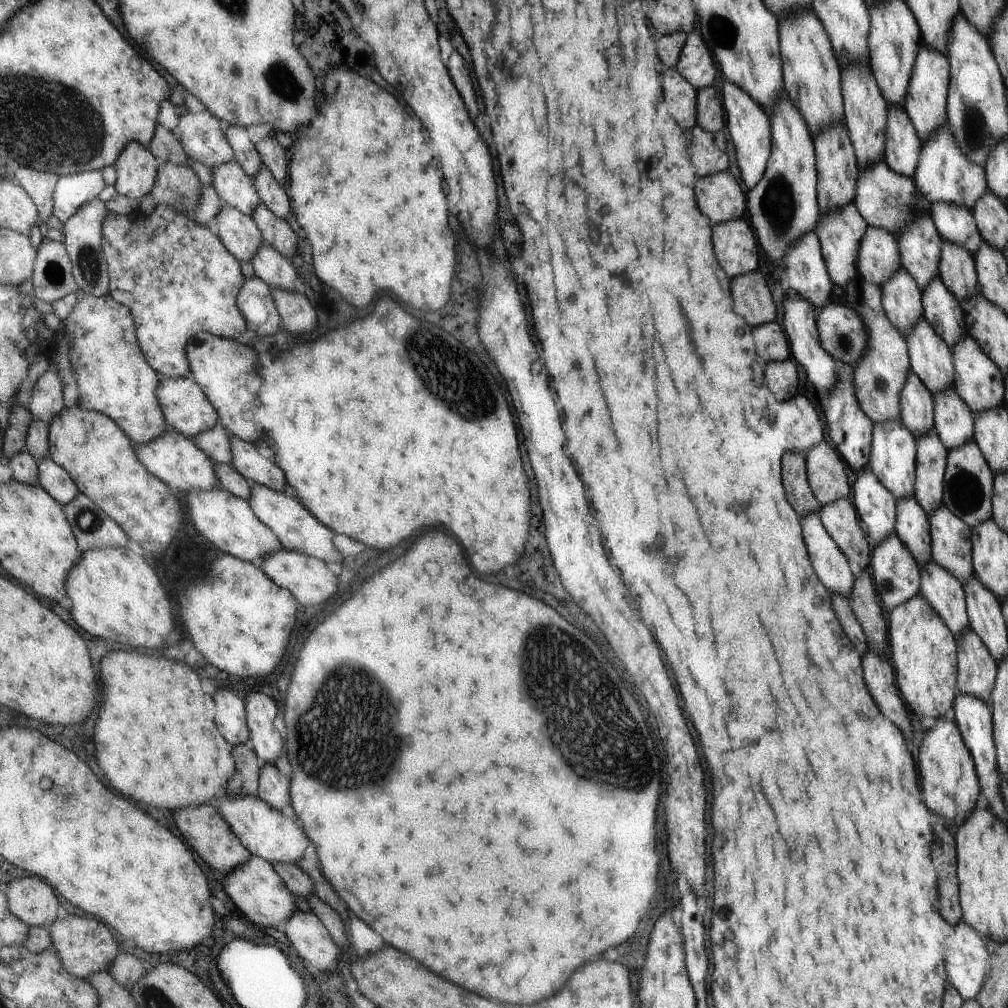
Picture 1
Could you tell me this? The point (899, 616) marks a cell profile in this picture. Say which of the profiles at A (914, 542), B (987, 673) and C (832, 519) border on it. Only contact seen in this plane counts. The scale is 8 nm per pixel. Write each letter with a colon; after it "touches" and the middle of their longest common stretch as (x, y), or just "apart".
A: apart
B: touches (956, 665)
C: apart

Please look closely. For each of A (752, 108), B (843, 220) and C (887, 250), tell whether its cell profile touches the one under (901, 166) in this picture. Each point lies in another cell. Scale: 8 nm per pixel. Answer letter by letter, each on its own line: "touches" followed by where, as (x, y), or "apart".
A: apart
B: apart
C: apart

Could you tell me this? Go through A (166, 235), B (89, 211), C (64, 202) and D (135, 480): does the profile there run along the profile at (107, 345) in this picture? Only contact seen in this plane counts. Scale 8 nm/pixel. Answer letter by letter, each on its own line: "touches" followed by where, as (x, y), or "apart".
A: touches (136, 334)
B: touches (96, 296)
C: apart
D: touches (113, 421)

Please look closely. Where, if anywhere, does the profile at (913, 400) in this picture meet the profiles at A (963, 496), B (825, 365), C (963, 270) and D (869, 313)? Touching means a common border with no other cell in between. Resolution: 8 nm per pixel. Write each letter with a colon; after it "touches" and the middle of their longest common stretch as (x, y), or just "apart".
A: apart
B: apart
C: apart
D: touches (900, 393)

